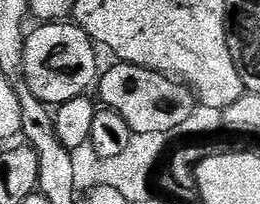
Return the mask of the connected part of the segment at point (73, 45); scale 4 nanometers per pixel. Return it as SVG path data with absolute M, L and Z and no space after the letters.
M72 21L59 23L41 22L27 32L25 41L26 80L34 96L47 105L59 105L85 94L88 86L98 79L96 71L97 44L93 43L83 29Z

